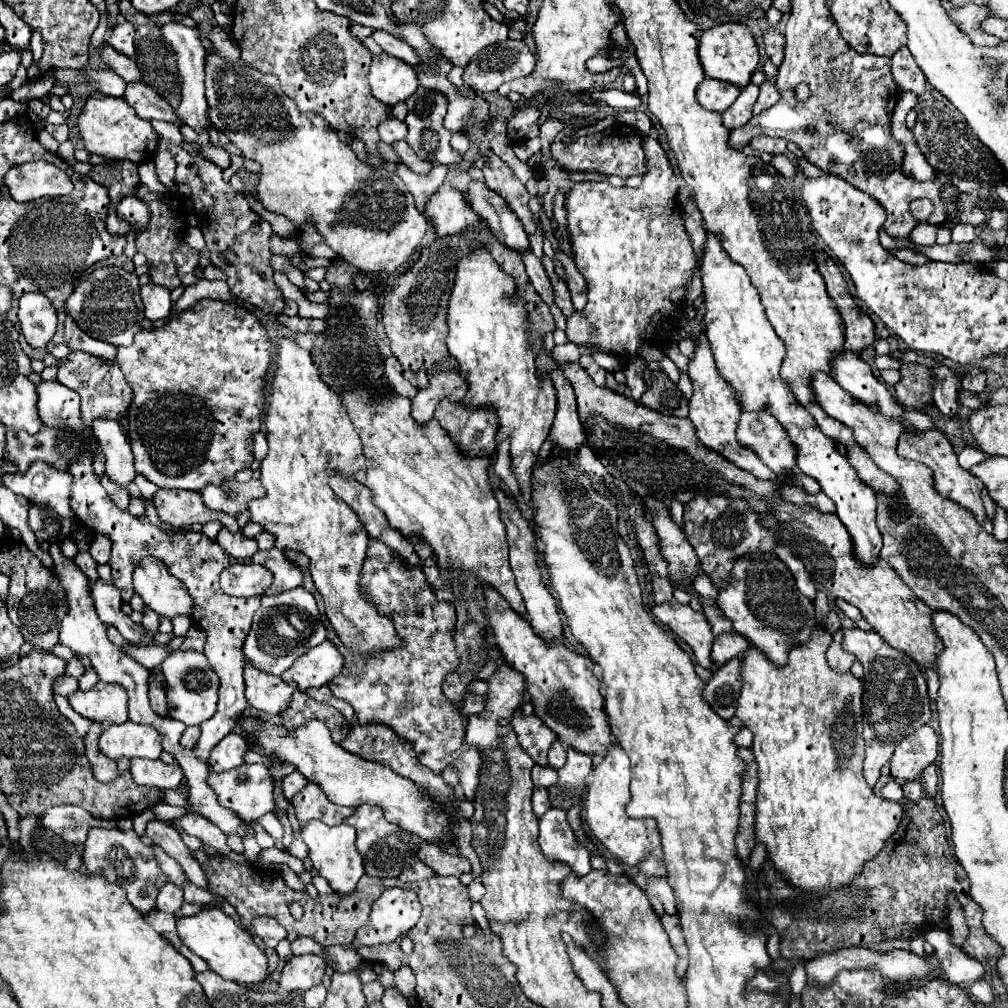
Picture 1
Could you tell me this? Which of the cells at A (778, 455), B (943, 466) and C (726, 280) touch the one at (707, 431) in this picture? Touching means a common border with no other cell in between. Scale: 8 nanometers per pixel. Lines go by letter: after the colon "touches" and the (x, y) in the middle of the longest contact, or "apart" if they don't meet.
A: touches (752, 449)
B: apart
C: touches (721, 375)

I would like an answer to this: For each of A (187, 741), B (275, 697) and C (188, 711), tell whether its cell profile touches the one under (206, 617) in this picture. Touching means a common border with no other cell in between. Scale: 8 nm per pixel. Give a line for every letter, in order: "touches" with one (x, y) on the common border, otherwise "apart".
A: touches (198, 739)
B: touches (244, 685)
C: touches (217, 688)

